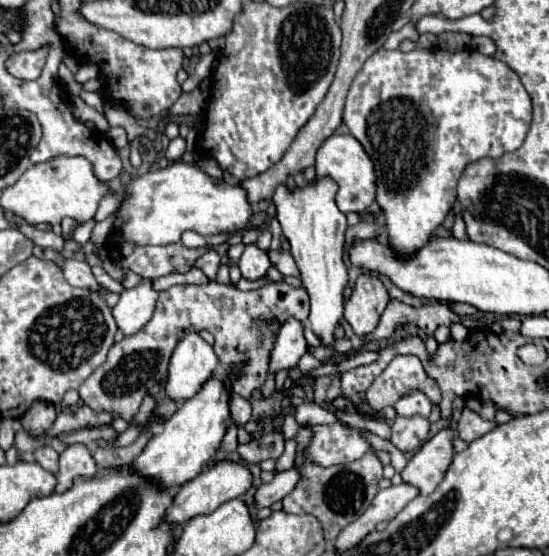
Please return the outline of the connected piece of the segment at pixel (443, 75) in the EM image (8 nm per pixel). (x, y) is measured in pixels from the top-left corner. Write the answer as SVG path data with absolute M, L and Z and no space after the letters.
M381 48L363 64L361 72L355 76L347 94L343 122L373 160L377 176L375 202L385 214L387 242L397 252L397 256L407 258L423 248L435 230L443 224L445 216L455 204L457 180L469 162L485 156L497 158L505 152L517 150L523 144L527 128L531 126L531 100L513 70L491 56L483 56L475 48L453 54L439 48L413 50L407 54L401 50Z

